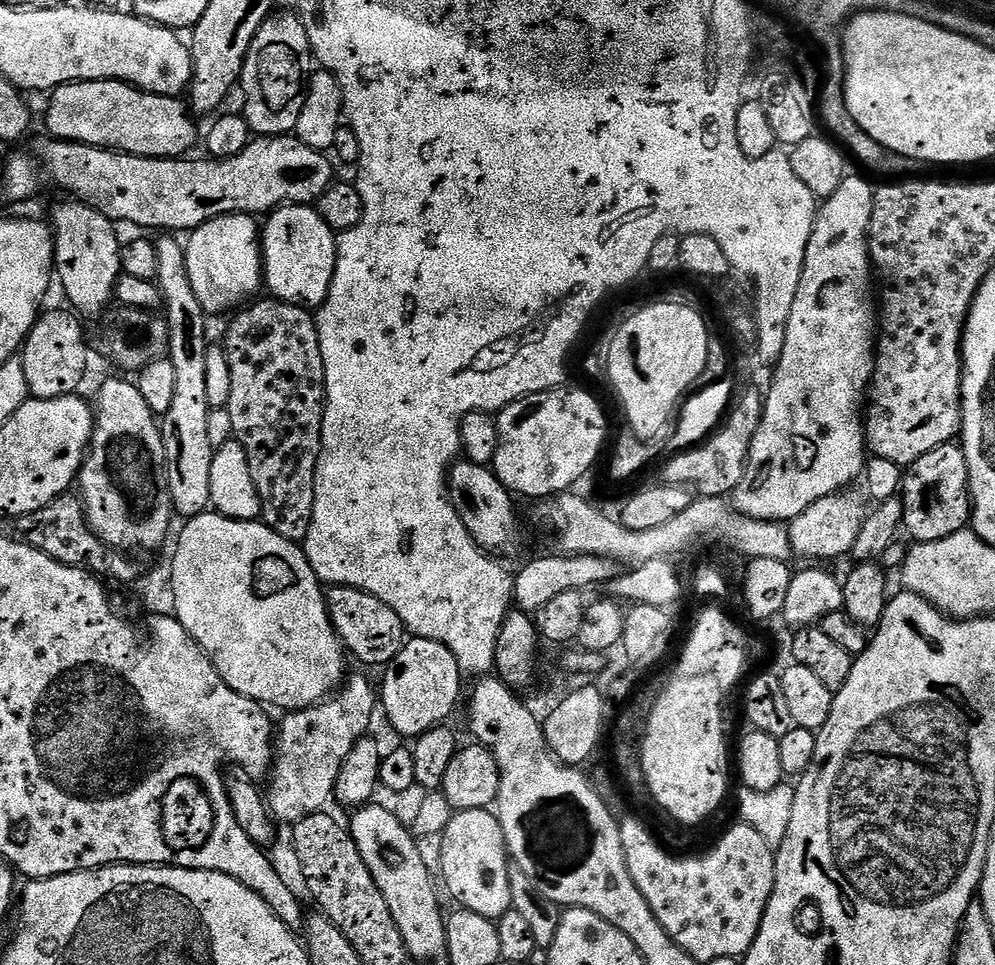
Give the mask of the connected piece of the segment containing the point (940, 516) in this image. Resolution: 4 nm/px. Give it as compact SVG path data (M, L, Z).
M959 443L943 444L930 454L918 458L918 462L907 465L902 485L904 497L904 522L902 525L905 533L909 532L915 543L938 542L938 538L950 538L950 534L958 534L969 527L972 514L972 495L968 489L968 467L966 454Z

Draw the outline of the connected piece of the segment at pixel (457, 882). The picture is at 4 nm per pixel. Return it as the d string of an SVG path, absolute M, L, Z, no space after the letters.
M479 808L465 812L453 811L442 838L439 875L444 876L448 892L459 907L491 920L499 920L512 907L512 891L508 870L510 857L504 844L500 817L495 811Z

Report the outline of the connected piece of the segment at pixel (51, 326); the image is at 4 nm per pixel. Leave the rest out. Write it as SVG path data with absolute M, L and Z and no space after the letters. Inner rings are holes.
M45 311L24 341L22 357L26 381L35 399L49 400L73 395L84 380L88 368L88 344L84 341L84 328L81 317L75 311Z

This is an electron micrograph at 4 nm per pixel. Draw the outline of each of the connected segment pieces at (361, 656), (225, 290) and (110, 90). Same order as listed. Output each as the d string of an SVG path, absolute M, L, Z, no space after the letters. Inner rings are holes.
M332 586L327 589L328 613L334 630L344 645L347 655L364 664L386 666L404 649L406 629L402 618L386 602L378 602L374 594L366 594L357 588Z
M248 214L215 216L187 237L189 240L186 240L184 253L186 266L190 270L190 286L194 286L194 294L198 294L198 302L202 302L202 310L209 317L216 316L219 312L231 313L239 309L245 302L251 301L257 295L255 292L262 288L264 257L262 244L258 239L258 224L252 220L255 219Z
M123 80L64 84L51 93L50 99L48 128L58 140L73 140L75 144L109 148L131 156L153 156L155 160L187 157L196 144L196 124L183 99L142 92Z

